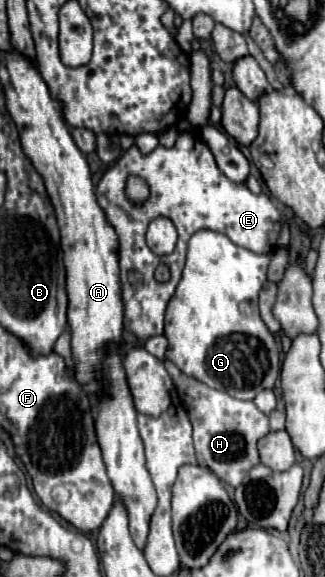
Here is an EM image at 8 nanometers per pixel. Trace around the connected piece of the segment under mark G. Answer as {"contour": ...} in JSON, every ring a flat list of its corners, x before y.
{"contour":[[201,229,193,233,187,249,187,263,183,277,169,301,165,311,165,337,169,341,165,359,173,361,185,375,191,375,211,389,225,391,235,399,253,399,263,389,273,389,275,379,279,377,279,351,271,331,259,317,257,295,267,281,269,255,257,255,249,249,243,249,229,241,229,237]]}

